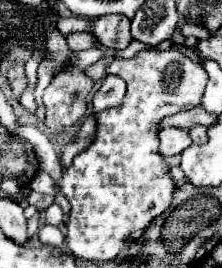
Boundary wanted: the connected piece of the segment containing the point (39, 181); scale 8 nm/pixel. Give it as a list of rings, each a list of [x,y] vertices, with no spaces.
[[[34,175],[30,187],[32,187],[32,191],[54,195],[54,181],[48,175]]]

